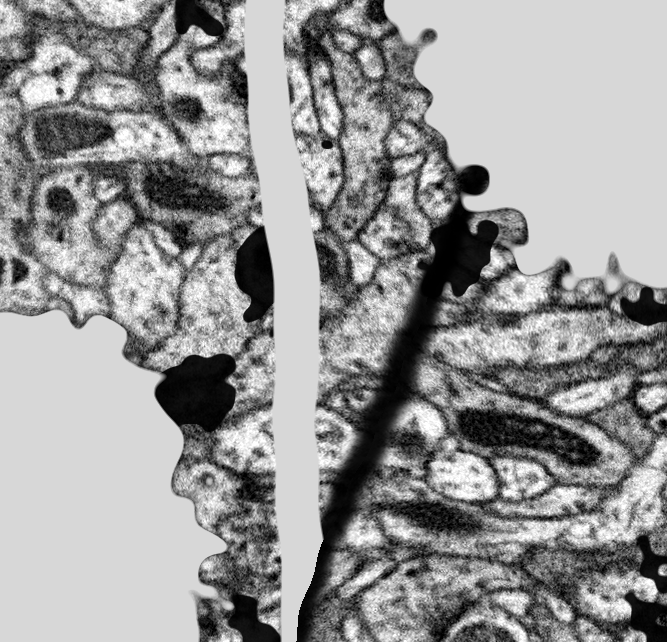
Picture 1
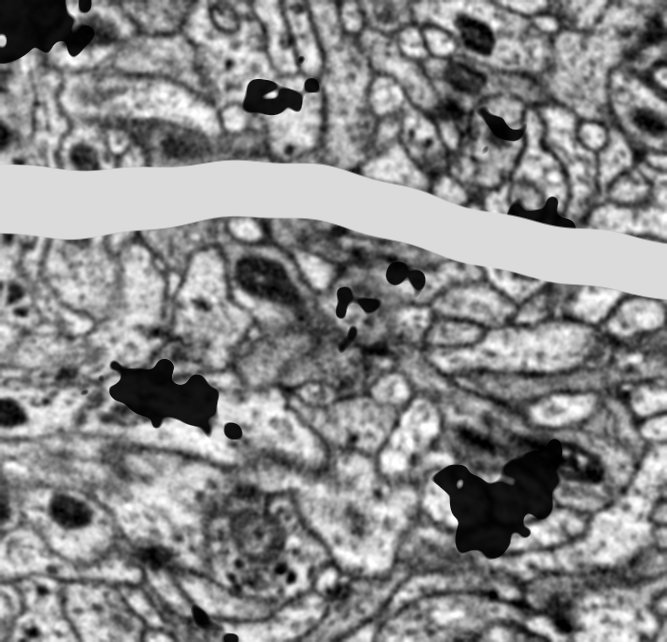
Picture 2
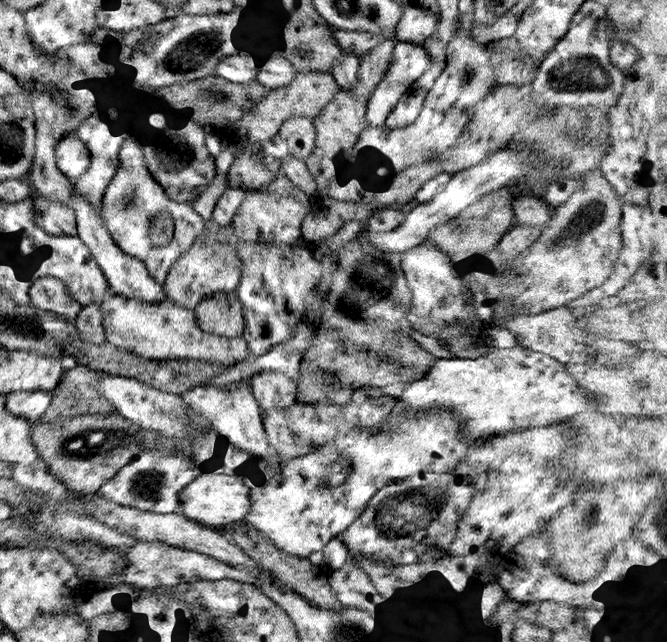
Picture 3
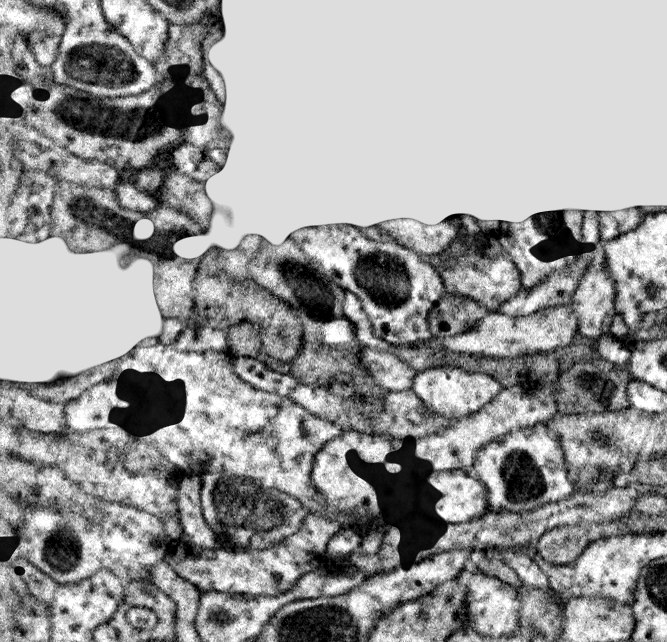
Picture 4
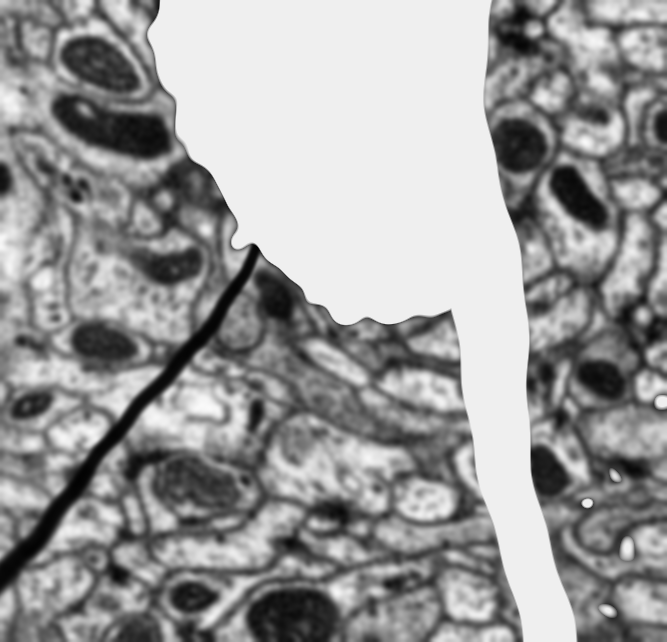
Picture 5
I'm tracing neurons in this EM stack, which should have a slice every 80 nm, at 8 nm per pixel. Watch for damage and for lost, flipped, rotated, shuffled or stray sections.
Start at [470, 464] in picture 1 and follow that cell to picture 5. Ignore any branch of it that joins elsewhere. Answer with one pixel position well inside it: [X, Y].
[419, 499]

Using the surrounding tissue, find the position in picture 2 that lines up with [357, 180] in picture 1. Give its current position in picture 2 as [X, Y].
[333, 133]

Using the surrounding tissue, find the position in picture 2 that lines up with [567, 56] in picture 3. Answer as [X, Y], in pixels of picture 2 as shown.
[112, 13]

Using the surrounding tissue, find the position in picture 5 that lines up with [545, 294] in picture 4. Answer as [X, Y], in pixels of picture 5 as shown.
[573, 273]

